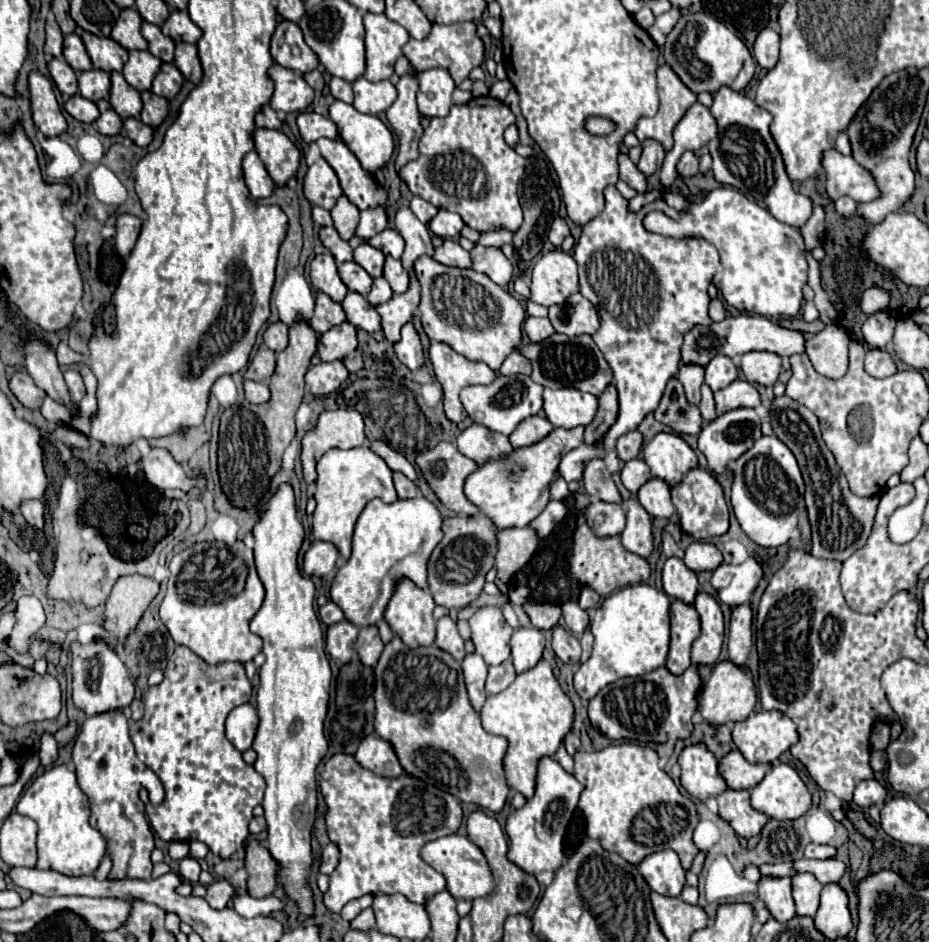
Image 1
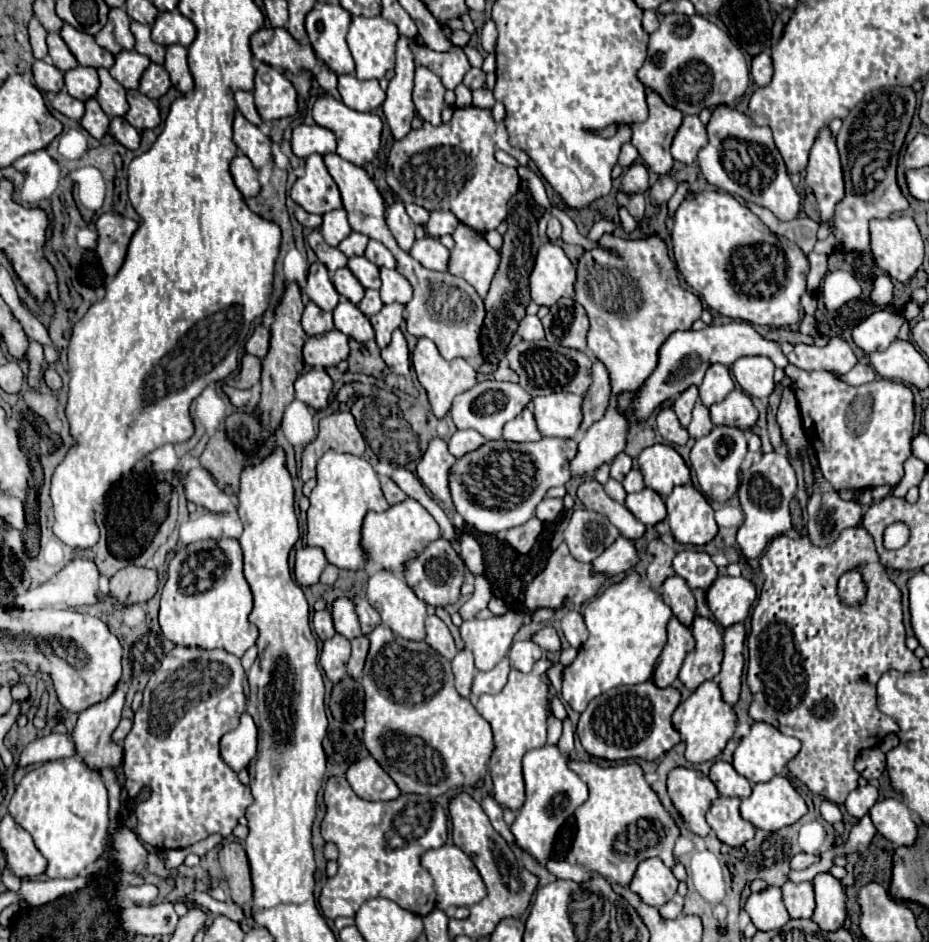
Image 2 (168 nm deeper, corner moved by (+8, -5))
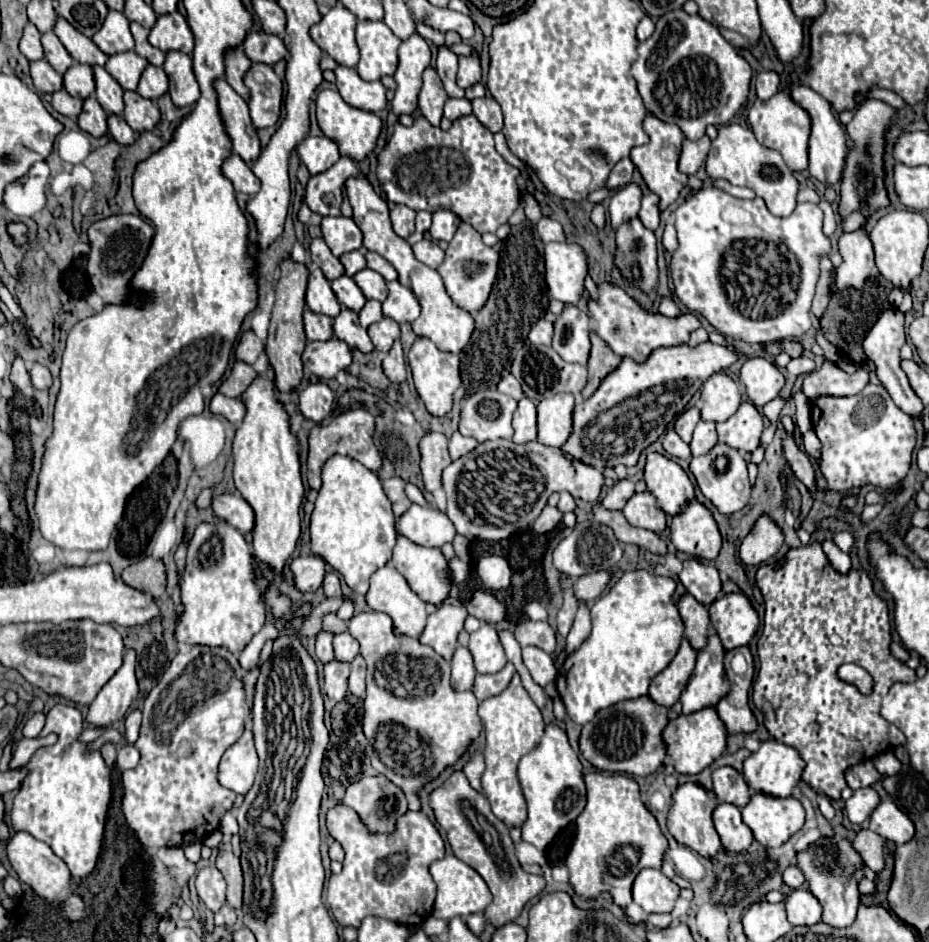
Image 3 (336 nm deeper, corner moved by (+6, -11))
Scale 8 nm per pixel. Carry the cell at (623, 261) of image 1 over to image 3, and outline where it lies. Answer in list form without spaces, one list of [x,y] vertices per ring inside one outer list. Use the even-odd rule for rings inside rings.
[[[602,284],[602,286],[598,286],[598,292],[600,292],[600,300],[588,302],[592,328],[618,356],[630,356],[636,362],[644,362],[656,348],[686,344],[690,338],[690,332],[700,326],[700,320],[694,314],[682,314],[680,318],[666,318],[662,314],[644,312],[618,286]]]

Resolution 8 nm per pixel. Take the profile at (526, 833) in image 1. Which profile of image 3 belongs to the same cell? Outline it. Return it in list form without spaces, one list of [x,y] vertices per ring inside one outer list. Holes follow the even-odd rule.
[[[554,722],[546,726],[540,744],[518,762],[518,780],[528,802],[528,820],[522,826],[522,840],[534,844],[538,850],[544,850],[558,830],[574,822],[586,806],[582,764],[562,726]]]

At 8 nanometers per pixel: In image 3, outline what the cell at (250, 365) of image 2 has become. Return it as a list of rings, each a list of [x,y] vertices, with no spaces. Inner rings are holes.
[[[234,362],[230,376],[220,384],[218,392],[224,394],[224,396],[230,396],[230,398],[238,398],[252,384],[252,380],[256,376],[258,374],[254,372],[252,366],[244,364],[244,362]]]

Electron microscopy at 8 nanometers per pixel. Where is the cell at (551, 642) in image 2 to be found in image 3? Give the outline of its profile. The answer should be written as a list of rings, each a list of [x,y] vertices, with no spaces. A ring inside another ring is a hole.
[[[524,620],[516,626],[514,638],[520,642],[520,646],[538,646],[548,654],[556,650],[556,632],[550,628],[548,622]]]

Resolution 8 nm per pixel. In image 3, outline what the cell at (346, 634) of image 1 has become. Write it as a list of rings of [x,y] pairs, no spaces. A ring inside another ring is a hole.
[[[332,660],[330,664],[324,666],[324,692],[330,700],[334,702],[344,700],[348,692],[348,674],[350,674],[348,662]]]

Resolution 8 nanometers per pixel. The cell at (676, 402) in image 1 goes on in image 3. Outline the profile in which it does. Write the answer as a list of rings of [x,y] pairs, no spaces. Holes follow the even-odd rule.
[[[668,430],[662,438],[662,446],[664,450],[674,456],[674,458],[682,458],[682,460],[688,460],[690,458],[690,446],[686,442],[682,442],[682,438],[674,432],[674,430]]]

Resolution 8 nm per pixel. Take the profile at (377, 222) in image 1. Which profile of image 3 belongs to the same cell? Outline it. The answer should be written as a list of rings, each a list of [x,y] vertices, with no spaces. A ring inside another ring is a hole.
[[[354,250],[354,252],[342,254],[342,256],[340,256],[340,262],[342,262],[342,266],[346,268],[346,276],[354,276],[356,272],[360,272],[360,270],[366,268],[364,250]]]

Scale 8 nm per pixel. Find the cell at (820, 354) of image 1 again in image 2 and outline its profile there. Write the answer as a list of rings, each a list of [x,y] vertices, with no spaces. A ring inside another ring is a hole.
[[[838,336],[830,338],[826,346],[816,344],[796,344],[794,350],[788,354],[788,362],[814,372],[814,370],[826,370],[834,374],[846,374],[858,360],[852,352],[852,348]]]

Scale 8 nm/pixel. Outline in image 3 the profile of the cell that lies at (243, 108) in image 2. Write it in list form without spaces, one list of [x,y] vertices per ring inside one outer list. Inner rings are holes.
[[[228,48],[224,52],[224,72],[226,72],[226,82],[244,98],[248,100],[248,88],[244,86],[244,74],[250,68],[250,60],[246,58],[246,54],[242,52],[242,48]]]

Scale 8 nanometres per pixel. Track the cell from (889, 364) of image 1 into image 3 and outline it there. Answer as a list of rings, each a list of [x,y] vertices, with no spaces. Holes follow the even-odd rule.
[[[826,360],[816,372],[804,376],[802,392],[808,400],[818,396],[856,396],[868,384],[868,370],[858,368],[854,374],[840,370],[834,362]]]

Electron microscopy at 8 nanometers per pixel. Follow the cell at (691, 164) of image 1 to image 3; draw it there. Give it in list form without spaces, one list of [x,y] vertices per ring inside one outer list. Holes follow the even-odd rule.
[[[646,192],[642,198],[642,208],[638,212],[638,218],[642,220],[642,224],[650,230],[656,230],[660,224],[660,210],[658,210],[658,196]]]

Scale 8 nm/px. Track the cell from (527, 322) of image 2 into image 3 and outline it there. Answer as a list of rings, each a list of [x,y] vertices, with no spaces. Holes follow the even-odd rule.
[[[538,320],[536,326],[528,334],[528,340],[532,344],[546,344],[546,346],[550,346],[552,336],[554,336],[554,324],[548,322],[548,320]]]

